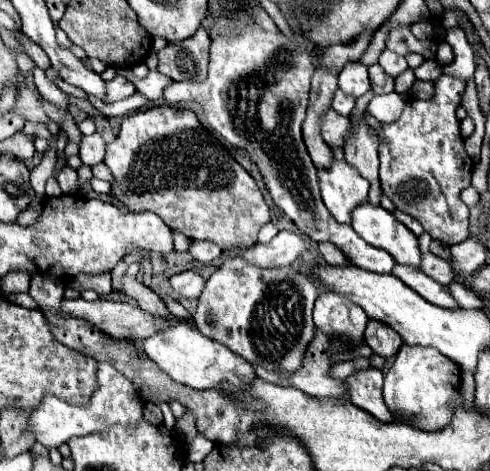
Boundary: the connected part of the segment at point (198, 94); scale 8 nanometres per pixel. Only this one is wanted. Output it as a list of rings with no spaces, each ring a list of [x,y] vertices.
[[[288,4],[282,6],[282,12],[294,32],[292,38],[282,32],[266,32],[258,24],[246,24],[238,34],[224,34],[210,46],[210,68],[206,80],[172,82],[166,88],[164,98],[174,106],[188,100],[200,102],[208,126],[232,146],[248,152],[250,160],[260,168],[274,204],[284,210],[302,234],[314,242],[332,242],[358,268],[388,274],[396,264],[394,258],[386,250],[366,244],[350,224],[338,224],[330,212],[326,212],[320,198],[316,168],[302,142],[302,122],[306,118],[310,78],[314,74],[308,50],[316,50],[316,46],[302,36],[298,20],[292,16]]]

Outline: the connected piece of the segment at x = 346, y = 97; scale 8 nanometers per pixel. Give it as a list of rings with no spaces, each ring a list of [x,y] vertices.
[[[340,88],[334,92],[334,98],[332,98],[332,108],[338,112],[338,114],[342,114],[342,116],[348,116],[350,112],[352,112],[352,108],[354,108],[354,96],[350,96],[350,94],[346,94],[346,92],[342,92]]]

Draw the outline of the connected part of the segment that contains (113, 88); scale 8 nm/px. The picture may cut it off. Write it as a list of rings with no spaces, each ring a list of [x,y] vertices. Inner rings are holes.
[[[116,76],[114,80],[106,82],[106,100],[104,102],[116,102],[116,100],[122,100],[122,98],[128,98],[136,92],[134,84],[128,82],[124,76]]]

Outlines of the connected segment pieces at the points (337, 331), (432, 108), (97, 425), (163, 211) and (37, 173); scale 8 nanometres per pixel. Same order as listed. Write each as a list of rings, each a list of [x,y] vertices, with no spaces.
[[[320,292],[314,304],[314,324],[326,336],[340,336],[350,344],[364,340],[368,316],[362,308],[334,292]]]
[[[440,76],[432,100],[408,100],[400,118],[392,124],[380,124],[378,132],[382,192],[398,210],[414,216],[434,240],[446,246],[460,244],[470,236],[468,206],[460,200],[460,192],[470,186],[474,160],[464,150],[460,122],[454,114],[464,86],[454,76]]]
[[[108,362],[98,364],[98,384],[100,384],[100,388],[92,394],[90,406],[84,406],[84,408],[70,406],[70,404],[58,400],[56,396],[46,396],[42,400],[40,408],[36,408],[30,414],[28,432],[34,434],[36,442],[40,442],[46,448],[58,448],[60,444],[68,442],[72,436],[86,436],[92,432],[100,432],[114,424],[130,426],[130,424],[138,424],[142,420],[142,402],[138,400],[132,382],[126,376],[122,376],[112,364],[108,364]]]
[[[164,104],[126,116],[120,134],[106,146],[104,164],[114,174],[112,188],[118,202],[126,204],[132,212],[154,212],[186,238],[210,240],[222,250],[244,249],[257,243],[258,230],[270,222],[270,208],[254,178],[232,158],[232,154],[228,156],[228,150],[220,140],[212,136],[188,108]]]
[[[48,150],[46,154],[44,154],[44,158],[42,158],[42,162],[40,162],[40,166],[36,166],[30,174],[32,174],[32,188],[34,188],[34,192],[36,192],[36,198],[34,198],[34,202],[32,202],[32,206],[42,206],[42,202],[44,202],[44,184],[46,184],[46,180],[52,176],[52,172],[54,172],[54,160],[56,160],[56,150]]]

